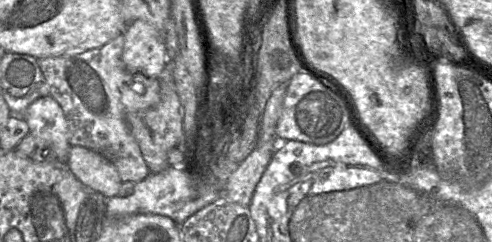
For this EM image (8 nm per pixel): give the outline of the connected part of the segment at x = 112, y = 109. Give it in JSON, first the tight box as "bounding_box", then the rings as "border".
{"bounding_box":[38,34,160,184],"border":[[[121,34],[100,48],[72,56],[38,59],[38,64],[50,87],[49,95],[59,103],[64,113],[70,145],[85,147],[101,154],[117,169],[122,182],[136,184],[151,172],[142,157],[138,143],[128,129],[125,115],[128,112],[155,107],[160,102],[160,85],[158,79],[147,78],[140,73],[130,73],[125,68],[122,61],[124,42],[124,34]]]}

